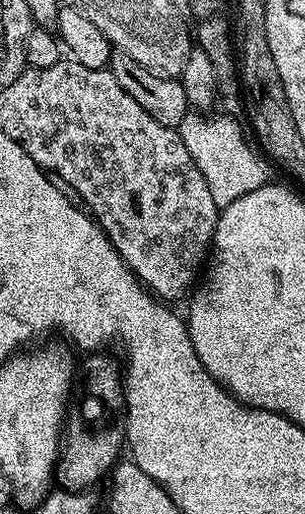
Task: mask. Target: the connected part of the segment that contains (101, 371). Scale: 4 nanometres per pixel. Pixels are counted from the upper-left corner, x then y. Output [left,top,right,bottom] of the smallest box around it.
[55,353,125,492]

